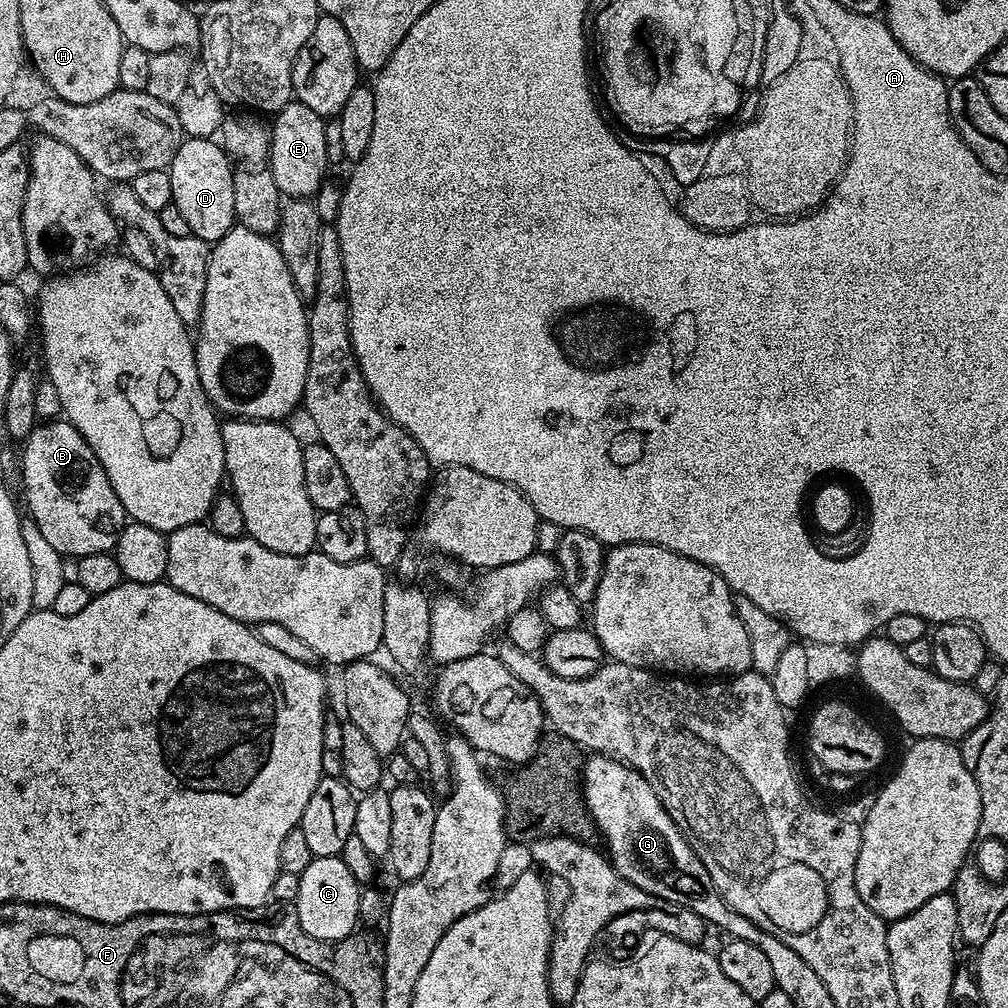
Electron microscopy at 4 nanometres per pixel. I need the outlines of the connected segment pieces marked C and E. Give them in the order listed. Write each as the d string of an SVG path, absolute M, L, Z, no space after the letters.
M313 856L310 866L300 872L298 898L294 907L298 914L298 922L302 922L302 930L310 934L310 938L319 940L344 940L357 931L356 924L360 919L361 881L346 866L340 856Z
M289 102L275 113L271 121L272 148L270 171L278 190L288 198L312 198L324 180L324 171L330 168L327 160L325 117L314 114L310 106Z

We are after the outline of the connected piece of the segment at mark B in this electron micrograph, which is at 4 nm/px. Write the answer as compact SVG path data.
M63 418L37 423L27 440L23 441L22 457L22 491L24 490L24 500L28 503L27 515L38 526L38 530L42 530L42 534L50 541L50 546L54 546L54 550L58 550L65 558L112 552L125 526L126 513L122 502L118 502L118 494L114 494L114 486L110 486L110 478L106 478L102 462L98 462L94 450L90 450L86 438L78 434L75 426Z

